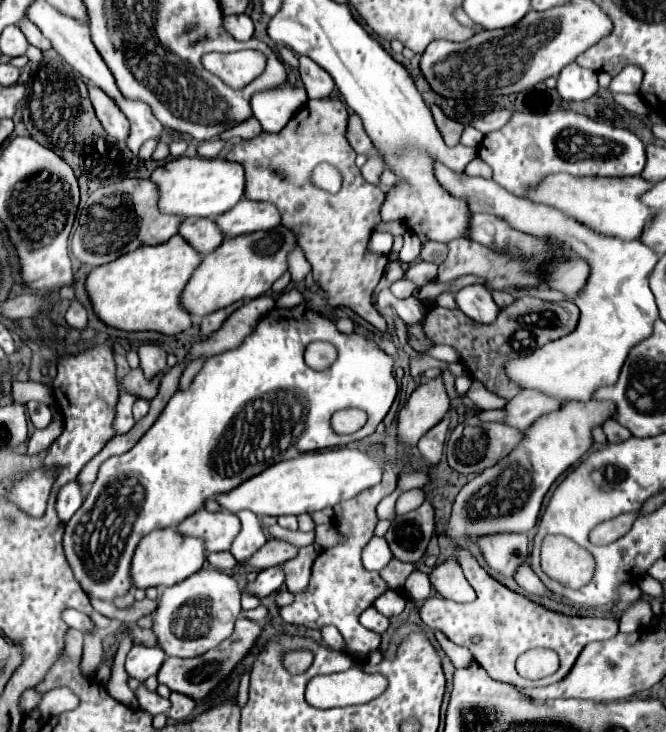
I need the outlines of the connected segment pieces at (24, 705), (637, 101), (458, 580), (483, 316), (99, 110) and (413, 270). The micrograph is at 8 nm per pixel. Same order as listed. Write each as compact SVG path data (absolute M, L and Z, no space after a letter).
M28 689L28 693L20 699L20 709L24 709L24 713L30 713L36 705L38 705L38 701L40 701L40 693L36 693L36 689Z
M614 93L614 99L616 103L620 103L624 109L632 111L634 115L638 117L646 117L650 113L648 105L638 97L638 95L624 95L624 93Z
M446 559L444 563L436 565L430 573L430 581L446 599L458 603L470 603L476 599L474 589L468 585L460 565L454 559Z
M468 285L456 293L456 305L478 323L492 323L498 315L498 305L492 301L492 295L486 287Z
M88 83L88 93L90 93L90 101L96 109L96 115L98 115L100 123L104 125L104 129L108 131L108 135L114 139L126 139L130 125L128 125L128 119L124 117L124 113L120 111L120 107L116 105L116 101L112 97L108 97L94 83Z
M420 261L416 265L412 265L408 271L406 271L406 279L410 279L414 285L422 287L430 281L436 279L436 273L434 273L434 265L432 263L426 263L426 261Z

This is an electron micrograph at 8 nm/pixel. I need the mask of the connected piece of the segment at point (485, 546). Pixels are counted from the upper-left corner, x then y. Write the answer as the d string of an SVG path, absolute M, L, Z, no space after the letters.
M524 533L480 535L478 545L486 563L504 575L514 575L516 567L528 561L528 539Z

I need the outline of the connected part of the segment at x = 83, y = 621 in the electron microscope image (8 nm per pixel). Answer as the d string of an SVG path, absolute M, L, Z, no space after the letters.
M66 609L62 613L62 619L68 627L80 629L80 631L92 631L94 629L94 623L90 621L90 617L86 613L80 613L80 611L74 611L74 609Z

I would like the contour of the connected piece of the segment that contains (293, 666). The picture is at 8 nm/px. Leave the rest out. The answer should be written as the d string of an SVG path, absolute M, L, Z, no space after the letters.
M296 649L296 653L294 651L284 653L282 663L286 665L290 673L298 675L298 673L304 673L312 665L312 653L308 649Z

